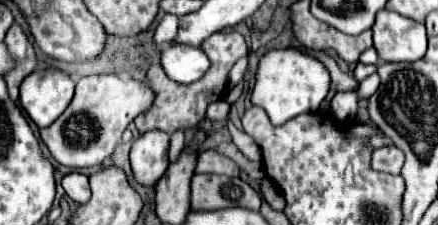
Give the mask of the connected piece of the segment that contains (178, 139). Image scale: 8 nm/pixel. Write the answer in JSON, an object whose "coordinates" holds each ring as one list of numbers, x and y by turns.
{"coordinates":[[177,129,173,135,171,135,171,149,169,149,169,159,175,161,179,157,179,153,183,151,185,147,185,135,183,135,183,129]]}

